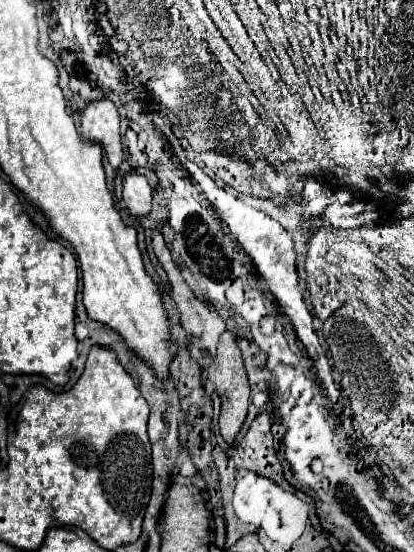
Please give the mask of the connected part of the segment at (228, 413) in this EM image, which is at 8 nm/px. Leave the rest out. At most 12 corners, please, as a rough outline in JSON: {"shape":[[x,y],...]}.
{"shape":[[225,331],[207,369],[221,397],[219,427],[235,443],[249,383],[235,335]]}

